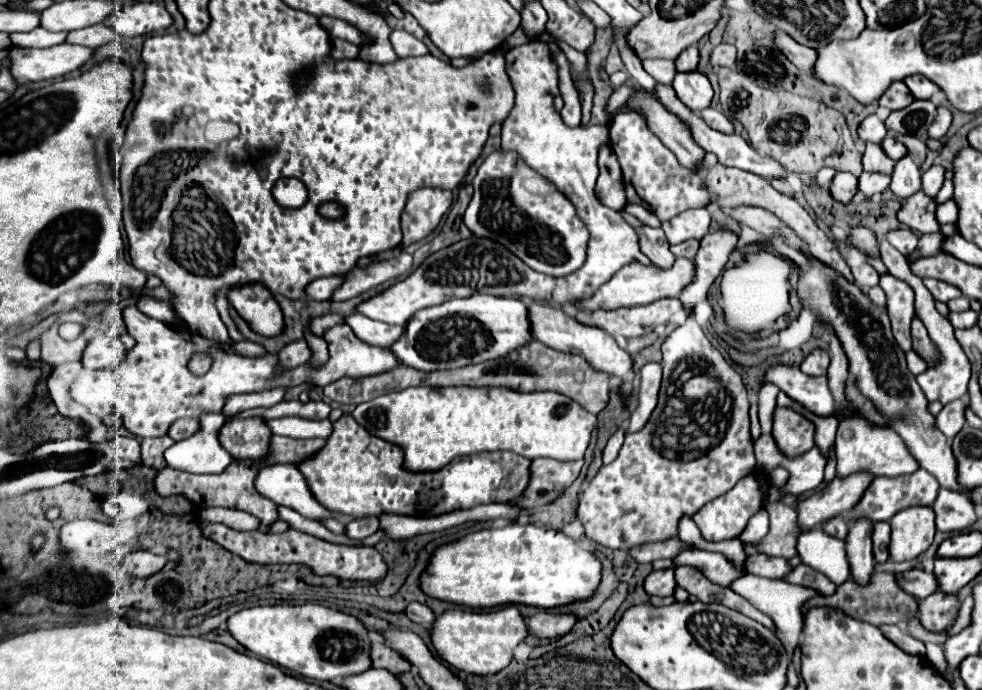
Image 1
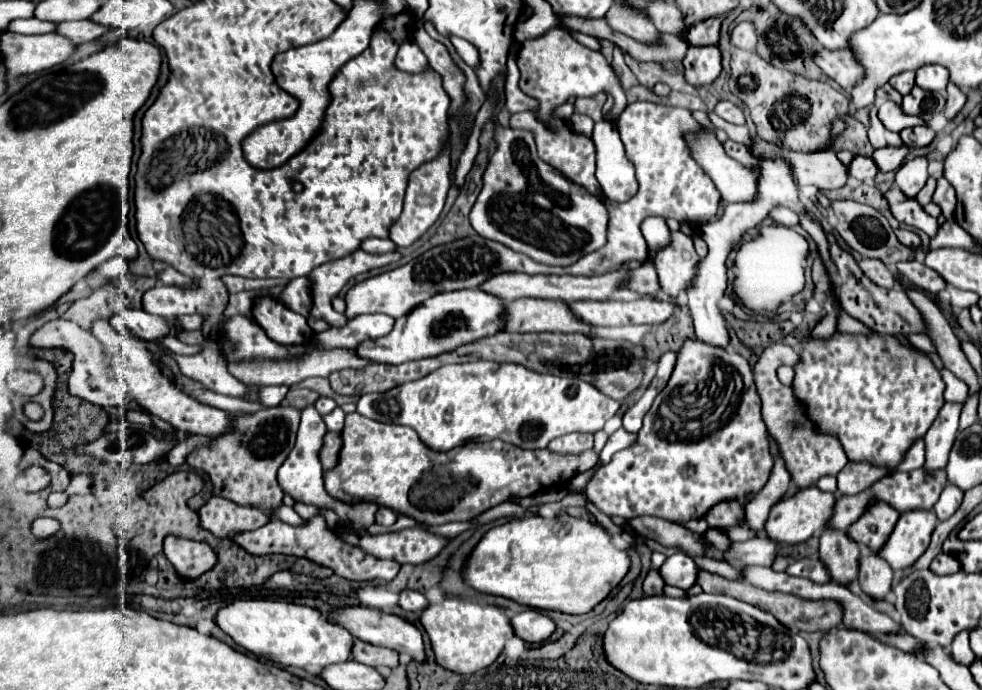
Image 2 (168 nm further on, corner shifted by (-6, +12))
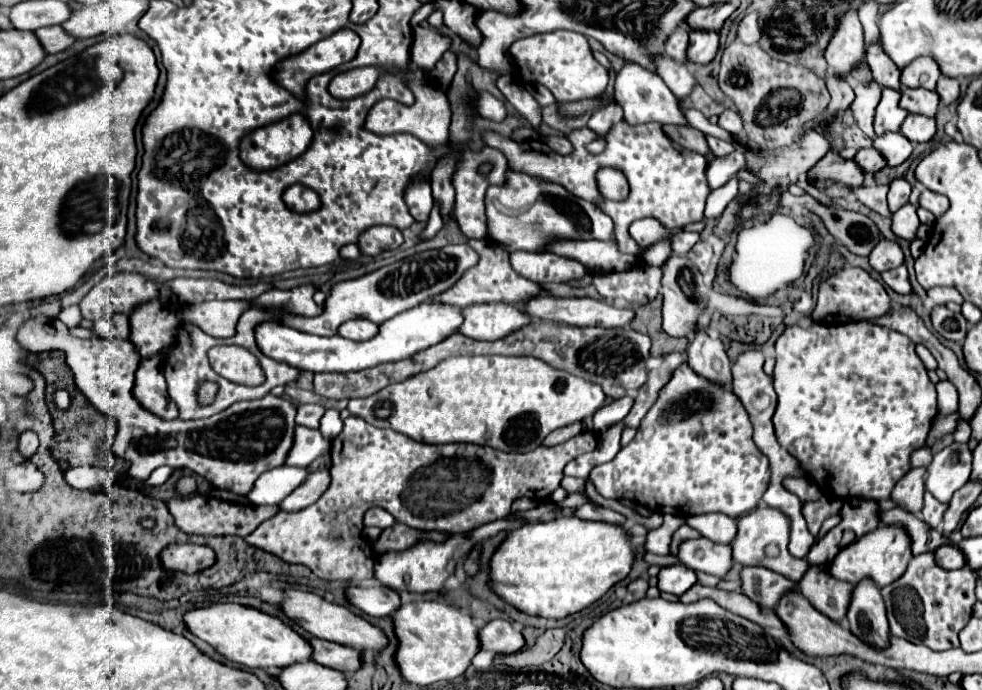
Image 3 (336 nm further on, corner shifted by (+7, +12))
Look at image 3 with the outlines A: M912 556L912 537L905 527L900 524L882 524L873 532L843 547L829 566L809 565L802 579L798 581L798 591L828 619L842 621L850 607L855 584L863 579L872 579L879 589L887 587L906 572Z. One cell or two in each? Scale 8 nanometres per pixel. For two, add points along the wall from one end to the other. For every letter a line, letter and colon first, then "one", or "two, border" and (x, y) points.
A: two, border (829, 566), (827, 570), (834, 577), (846, 580), (853, 585)

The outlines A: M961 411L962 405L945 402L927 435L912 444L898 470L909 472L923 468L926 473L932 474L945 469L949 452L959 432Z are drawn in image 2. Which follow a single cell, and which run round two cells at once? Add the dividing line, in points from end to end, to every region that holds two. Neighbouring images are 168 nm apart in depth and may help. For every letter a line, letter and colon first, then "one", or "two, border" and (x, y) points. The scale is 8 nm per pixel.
A: two, border (924, 439), (924, 453), (923, 467)

